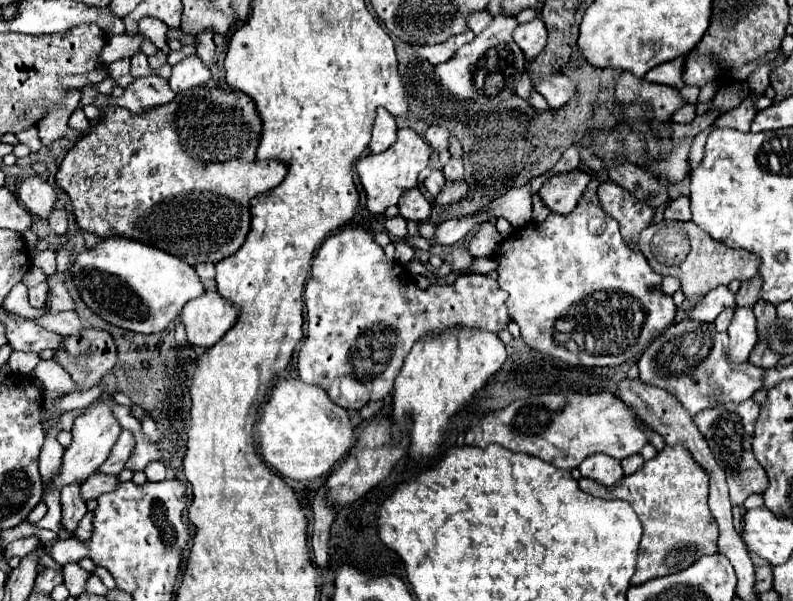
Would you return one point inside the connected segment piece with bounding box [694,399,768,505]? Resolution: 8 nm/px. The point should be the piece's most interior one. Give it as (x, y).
(728, 428)

